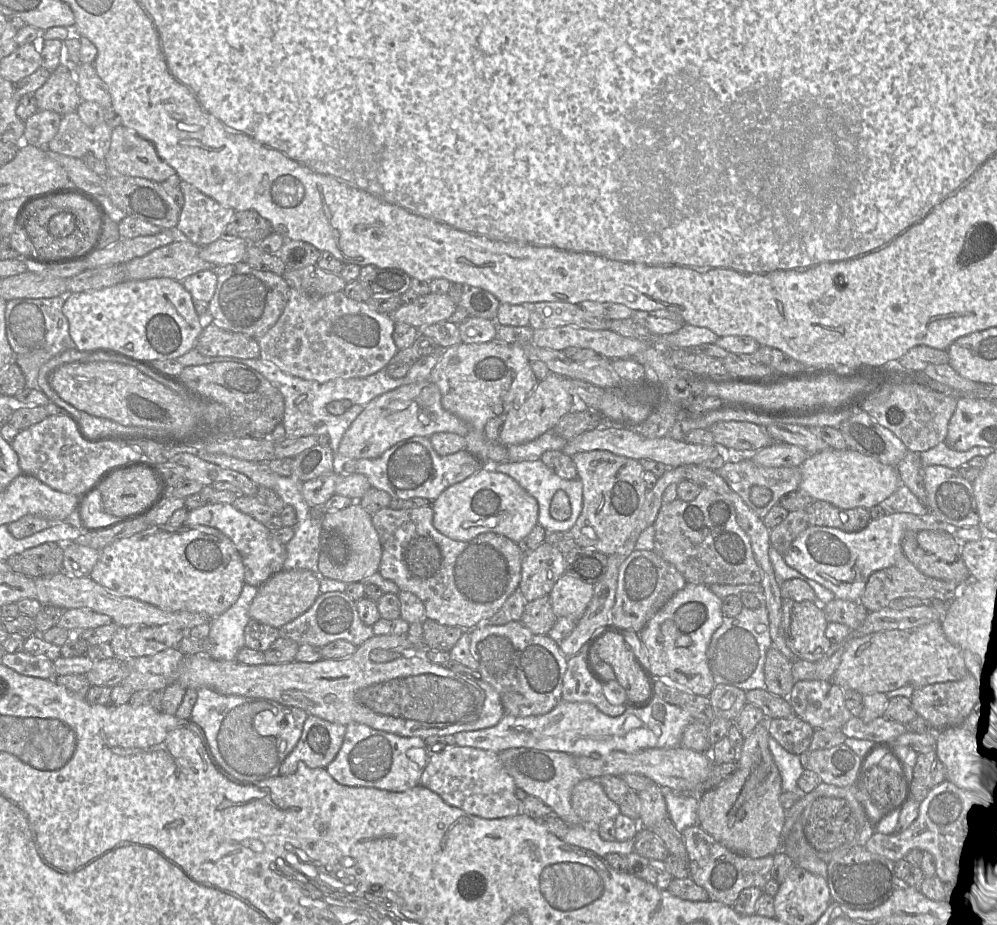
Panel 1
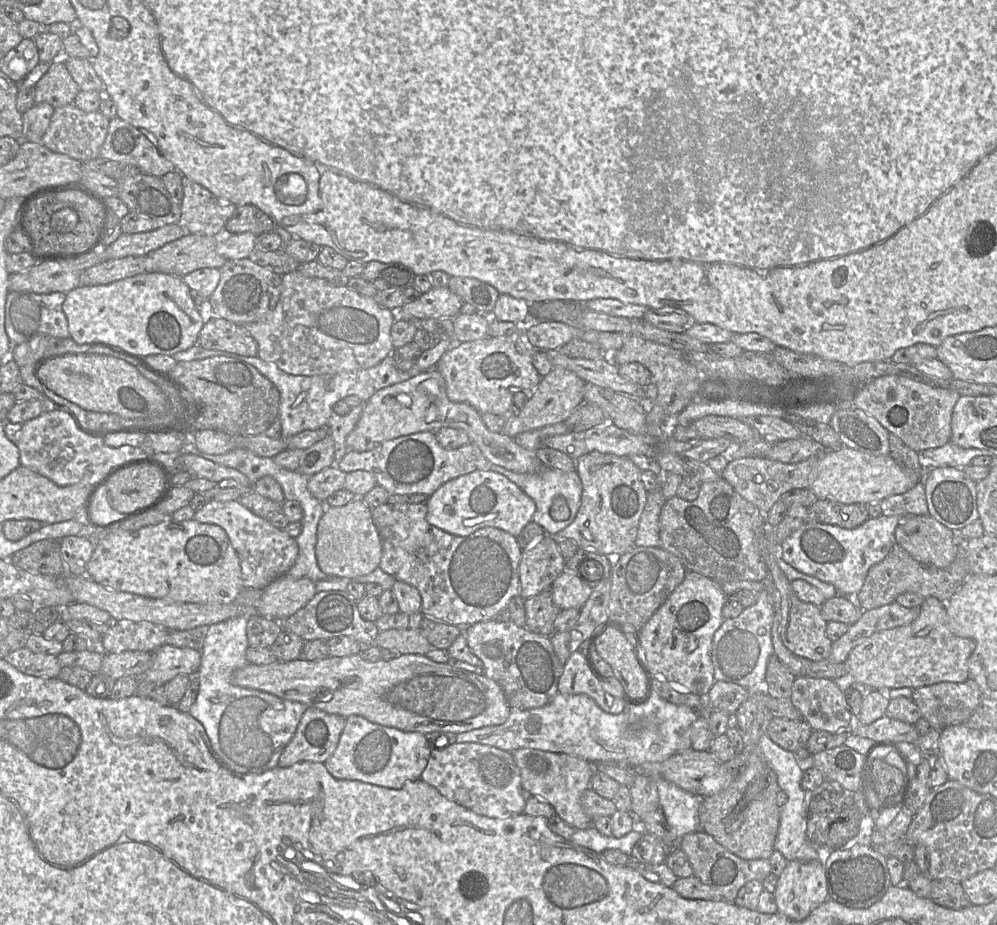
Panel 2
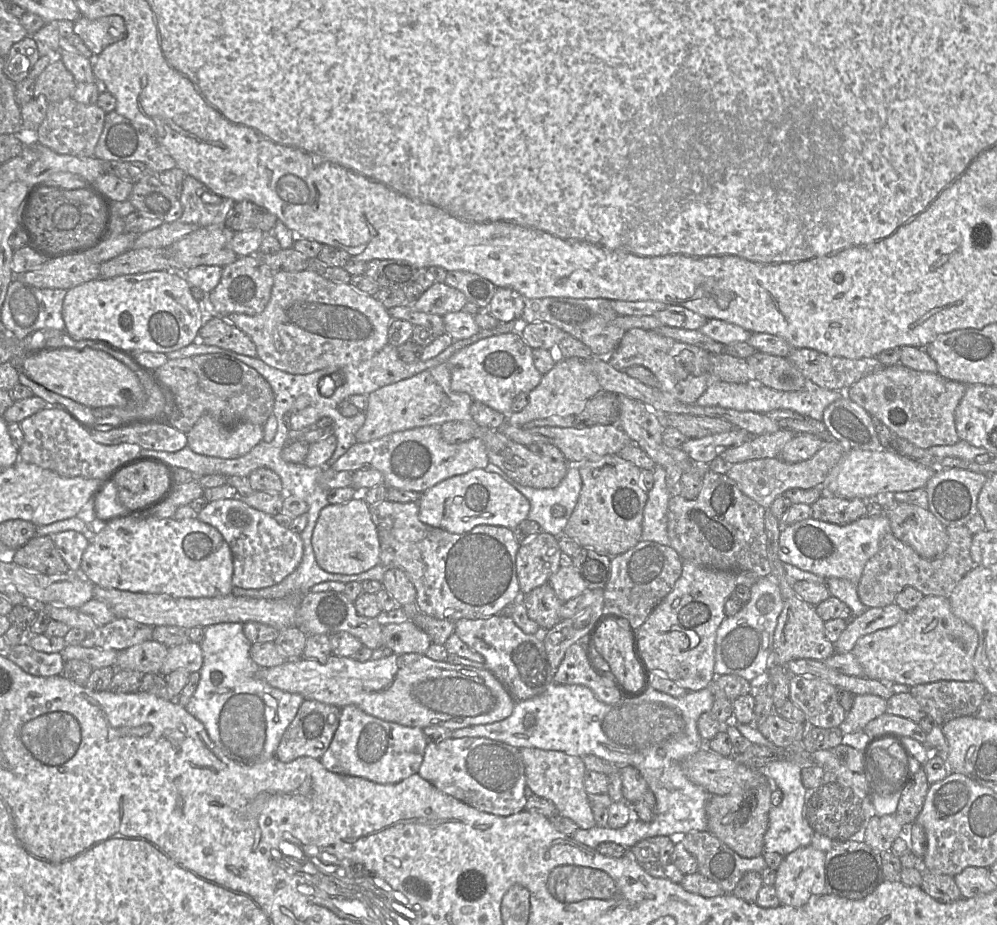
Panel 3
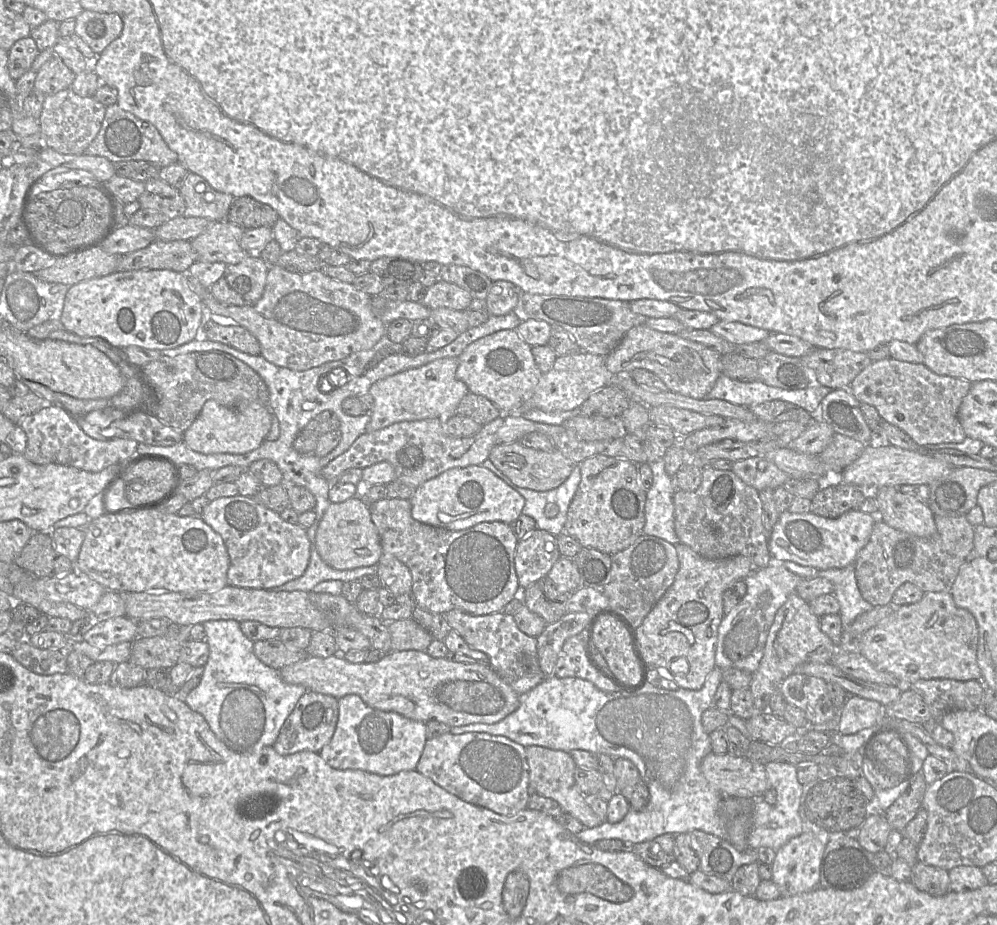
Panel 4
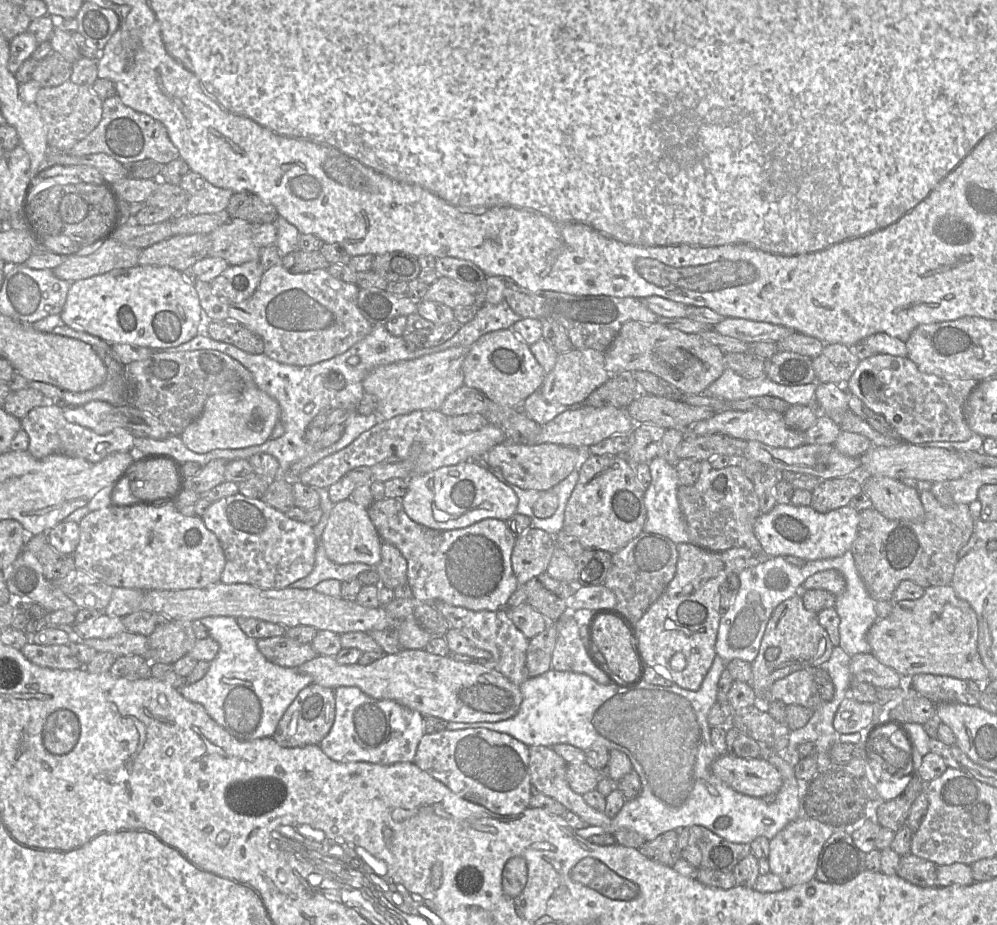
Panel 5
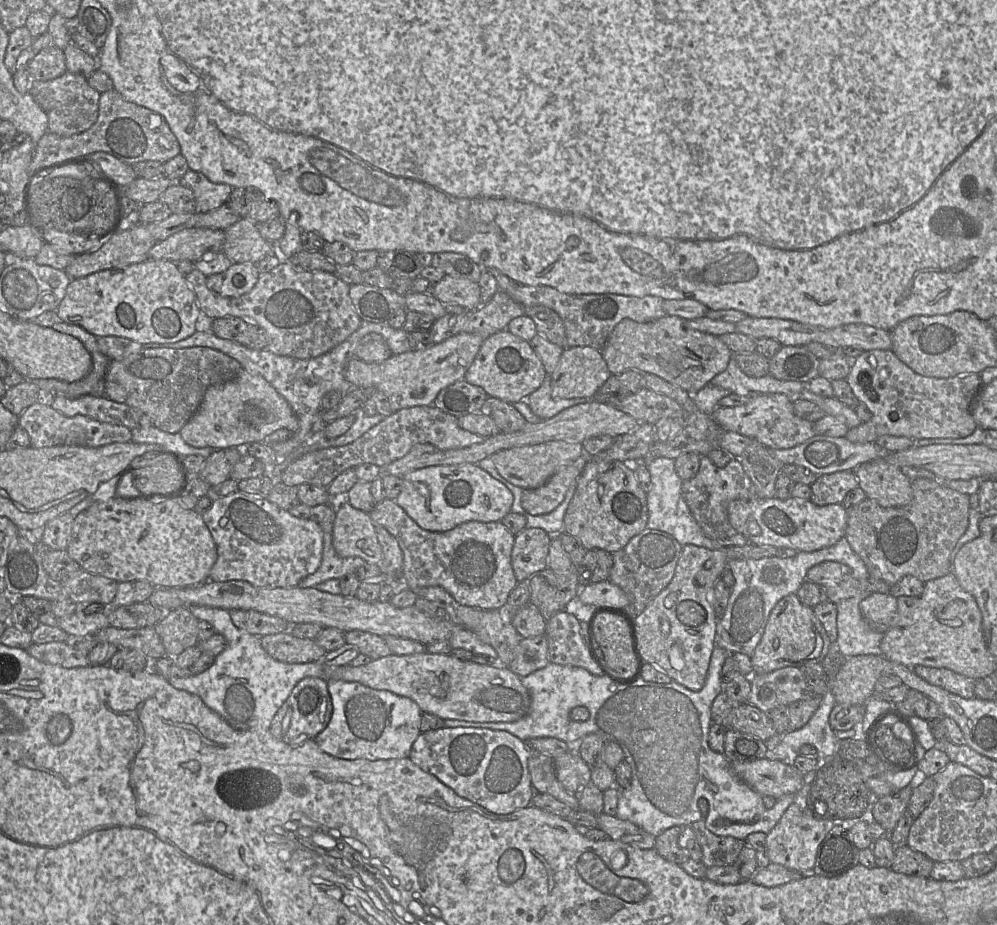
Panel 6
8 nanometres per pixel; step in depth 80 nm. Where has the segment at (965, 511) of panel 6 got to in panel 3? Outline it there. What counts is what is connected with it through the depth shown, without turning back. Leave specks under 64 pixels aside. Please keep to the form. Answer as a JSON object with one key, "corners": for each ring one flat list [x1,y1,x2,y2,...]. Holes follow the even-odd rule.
{"corners":[[966,525,946,528,949,542,946,550,934,559,921,557,912,547,888,532,880,541,877,553,863,569,857,593,867,608,884,607,894,603,896,596,906,587,913,587,924,596,949,598,963,577,974,568,971,558,973,534]]}

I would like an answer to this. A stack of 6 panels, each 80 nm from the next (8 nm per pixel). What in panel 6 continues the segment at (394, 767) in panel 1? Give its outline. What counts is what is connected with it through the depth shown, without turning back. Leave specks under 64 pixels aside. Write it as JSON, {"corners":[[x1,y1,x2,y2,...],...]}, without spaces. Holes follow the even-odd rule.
{"corners":[[328,681,333,714,328,726,315,741,320,749,340,759,381,760,407,758,421,733,423,712,410,698,386,690,375,690,358,682]]}

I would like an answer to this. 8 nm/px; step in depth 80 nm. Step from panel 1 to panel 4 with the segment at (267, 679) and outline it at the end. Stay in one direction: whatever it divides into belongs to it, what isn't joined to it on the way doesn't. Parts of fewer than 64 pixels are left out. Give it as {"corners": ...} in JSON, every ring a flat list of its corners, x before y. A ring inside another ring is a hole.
{"corners":[[413,618,398,620,394,622,388,623,388,629,391,635,392,641,392,650,387,653,381,660,375,663,351,663,348,662,343,655,336,654,327,658,319,658,319,657,309,657,307,656,302,661,297,662,293,665,286,666,279,670,280,676,284,682,291,685,301,685,306,688,307,691,313,691,325,695,330,695,335,697,336,699,340,699,349,694,358,695,369,707,386,711,386,712,396,712,408,719,421,721,426,723,430,720,437,720,444,724,447,724,450,727,455,726,464,726,468,724,475,723,484,723,484,724,493,724,499,722,512,714,520,705,520,695,517,694,512,687,504,681,499,674,493,670,490,665,485,662,485,664,468,664,461,662,454,662,446,658,433,658,427,652,427,648,433,641,432,635,425,630,421,625,419,625]]}

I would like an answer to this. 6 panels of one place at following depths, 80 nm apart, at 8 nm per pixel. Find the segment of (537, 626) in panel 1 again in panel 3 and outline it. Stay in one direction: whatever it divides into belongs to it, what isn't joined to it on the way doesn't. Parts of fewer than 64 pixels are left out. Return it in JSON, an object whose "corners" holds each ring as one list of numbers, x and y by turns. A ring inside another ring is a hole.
{"corners":[[549,582,522,595,521,601,529,618,540,626,541,632,550,630,561,621,560,611,563,602,557,597]]}

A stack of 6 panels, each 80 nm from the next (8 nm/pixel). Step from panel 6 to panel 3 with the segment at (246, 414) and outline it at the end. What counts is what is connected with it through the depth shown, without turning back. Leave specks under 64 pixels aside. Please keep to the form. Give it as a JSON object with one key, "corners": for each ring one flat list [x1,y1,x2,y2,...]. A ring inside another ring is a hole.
{"corners":[[204,414,186,434,187,446,205,456,237,458,263,440,263,430,263,426,251,423,228,427]]}

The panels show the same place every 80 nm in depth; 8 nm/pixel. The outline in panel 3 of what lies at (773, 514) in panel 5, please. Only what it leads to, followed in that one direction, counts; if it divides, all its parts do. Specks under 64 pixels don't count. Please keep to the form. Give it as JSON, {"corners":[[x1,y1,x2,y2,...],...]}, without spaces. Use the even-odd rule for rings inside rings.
{"corners":[[884,514,866,515,844,526,811,517,782,527,778,555,783,563,801,570,823,578,845,579,858,585,865,564,877,553,881,539,888,532,891,532,890,521]]}

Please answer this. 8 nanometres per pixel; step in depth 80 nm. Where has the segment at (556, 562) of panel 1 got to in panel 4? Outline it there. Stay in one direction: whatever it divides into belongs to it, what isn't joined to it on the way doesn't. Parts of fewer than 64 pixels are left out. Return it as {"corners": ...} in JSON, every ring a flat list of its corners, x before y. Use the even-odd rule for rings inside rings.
{"corners":[[536,529,520,540,514,562,521,591,538,580,548,577,560,557,557,536,545,530]]}

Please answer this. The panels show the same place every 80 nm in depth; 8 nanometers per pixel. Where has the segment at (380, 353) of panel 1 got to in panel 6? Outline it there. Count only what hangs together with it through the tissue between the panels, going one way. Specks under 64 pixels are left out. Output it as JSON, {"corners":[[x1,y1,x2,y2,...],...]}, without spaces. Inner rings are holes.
{"corners":[[282,260,276,267,261,274,253,289,239,297,223,297,209,289,206,276,196,268,185,279,196,294,199,309,209,318,239,317,255,323,268,336,267,349,279,356,303,360,321,356,348,339,362,323,349,295,350,285,334,273,303,270,295,267,289,260]]}

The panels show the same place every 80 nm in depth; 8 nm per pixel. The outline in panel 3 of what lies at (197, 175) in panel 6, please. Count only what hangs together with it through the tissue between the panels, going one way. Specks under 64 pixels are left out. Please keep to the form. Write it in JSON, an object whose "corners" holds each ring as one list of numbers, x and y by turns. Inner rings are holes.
{"corners":[[185,175,179,200,183,207,180,219,198,227,224,225,225,220,236,203,230,198,213,193,196,178]]}

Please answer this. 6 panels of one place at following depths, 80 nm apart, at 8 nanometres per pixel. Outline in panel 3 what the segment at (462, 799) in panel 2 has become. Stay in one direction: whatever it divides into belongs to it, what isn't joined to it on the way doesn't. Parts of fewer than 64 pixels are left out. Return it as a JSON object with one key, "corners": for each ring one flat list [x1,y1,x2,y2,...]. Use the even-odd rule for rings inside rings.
{"corners":[[485,737,427,743,418,774,441,792,481,812,510,816,525,810,526,773,519,748]]}

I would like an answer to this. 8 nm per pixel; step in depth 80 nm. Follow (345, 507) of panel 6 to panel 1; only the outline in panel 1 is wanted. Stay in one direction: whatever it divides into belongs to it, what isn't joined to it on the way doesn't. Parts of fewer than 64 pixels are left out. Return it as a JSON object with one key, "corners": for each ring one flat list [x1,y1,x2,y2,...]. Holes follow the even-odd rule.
{"corners":[[352,502,348,507,336,510,325,511,321,515,321,526,323,537,326,535,338,535,347,546,347,559,343,563,335,563,321,550,318,557,318,572,320,577,338,580,347,583,361,582,379,571,382,546,378,533,372,523,372,515,367,513,359,502]]}

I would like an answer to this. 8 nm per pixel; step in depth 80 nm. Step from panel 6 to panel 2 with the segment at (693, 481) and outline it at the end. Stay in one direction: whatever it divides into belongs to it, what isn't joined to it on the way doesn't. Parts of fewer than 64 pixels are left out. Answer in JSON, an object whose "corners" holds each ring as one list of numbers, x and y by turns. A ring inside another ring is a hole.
{"corners":[[723,477,716,481,703,482,698,497,693,501,684,500,677,495,666,500,660,513,660,547,675,555,689,572,701,574,717,583,730,583,736,581,763,581,769,576,767,566,762,559,762,538,766,536,766,520,760,510,751,502,742,497,733,486]]}

